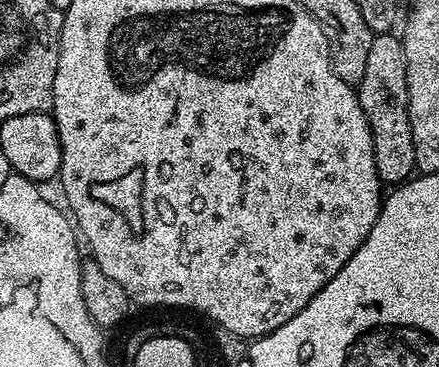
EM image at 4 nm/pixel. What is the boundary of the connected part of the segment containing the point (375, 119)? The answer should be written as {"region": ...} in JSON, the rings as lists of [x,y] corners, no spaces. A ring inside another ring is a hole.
{"region":[[[393,32],[380,33],[372,39],[372,47],[368,51],[368,64],[364,67],[364,79],[356,86],[358,102],[364,111],[364,115],[370,124],[370,130],[374,138],[374,158],[376,159],[376,171],[383,183],[390,187],[397,187],[403,181],[409,181],[415,172],[414,144],[412,143],[412,131],[410,130],[410,96],[408,95],[408,71],[404,59],[404,47],[401,36]]]}

